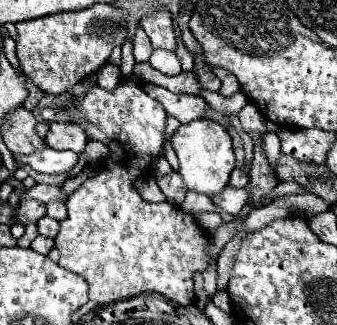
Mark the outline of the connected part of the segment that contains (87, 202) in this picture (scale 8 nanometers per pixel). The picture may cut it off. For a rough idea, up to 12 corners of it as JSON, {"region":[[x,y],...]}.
{"region":[[126,80],[72,120],[110,148],[68,196],[58,264],[110,304],[194,302],[208,234],[134,180],[166,112]]}

